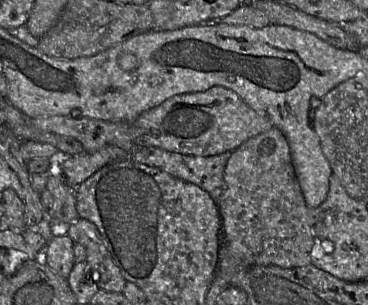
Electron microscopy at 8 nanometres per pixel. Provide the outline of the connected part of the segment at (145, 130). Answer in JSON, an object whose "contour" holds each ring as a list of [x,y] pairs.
{"contour":[[[222,86],[175,95],[142,112],[132,122],[56,115],[31,118],[31,123],[40,131],[77,139],[86,152],[107,145],[115,145],[127,152],[150,146],[194,156],[231,152],[248,139],[274,127],[268,117],[251,108],[236,92]]]}

